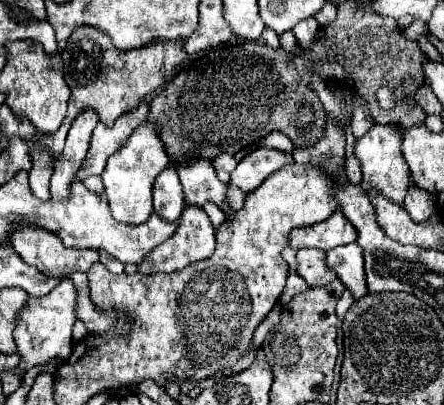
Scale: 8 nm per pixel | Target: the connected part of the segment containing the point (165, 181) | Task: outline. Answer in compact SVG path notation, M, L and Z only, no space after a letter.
M167 167L157 175L153 185L153 209L165 221L177 221L185 207L183 187L179 183L175 167Z

